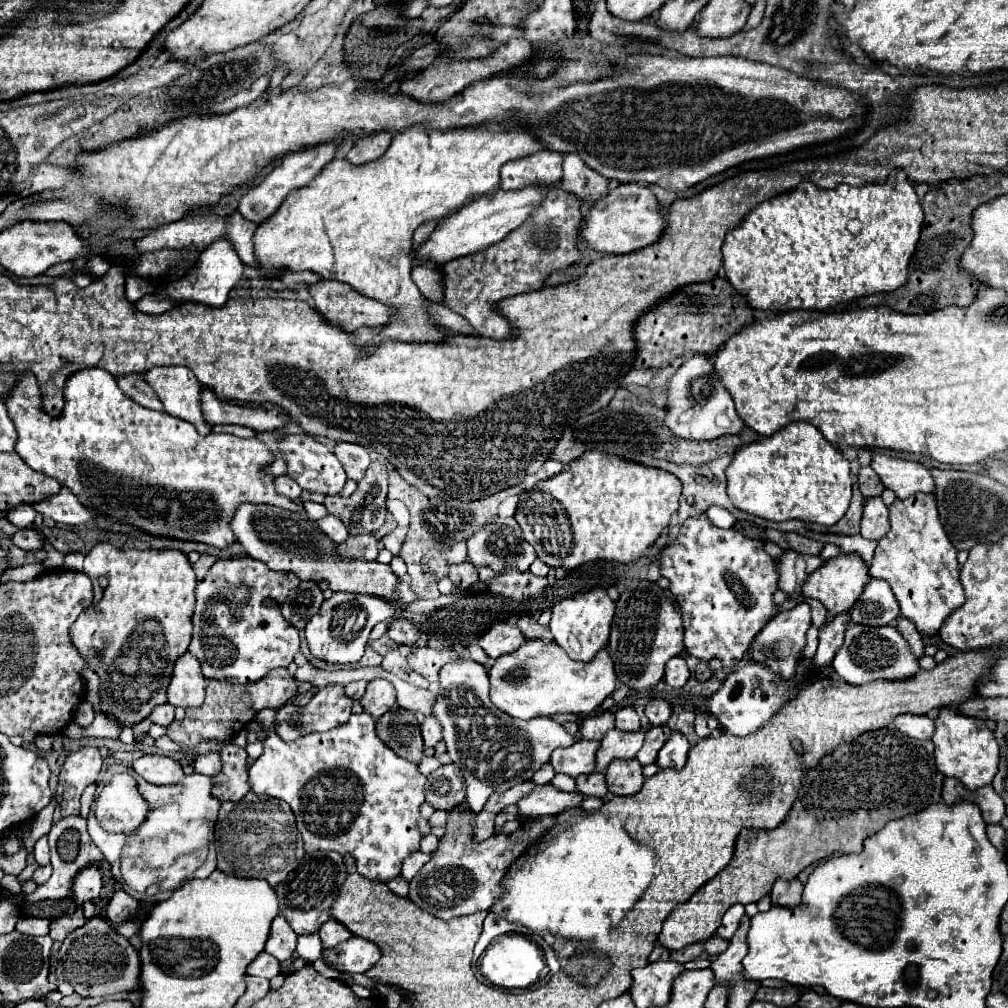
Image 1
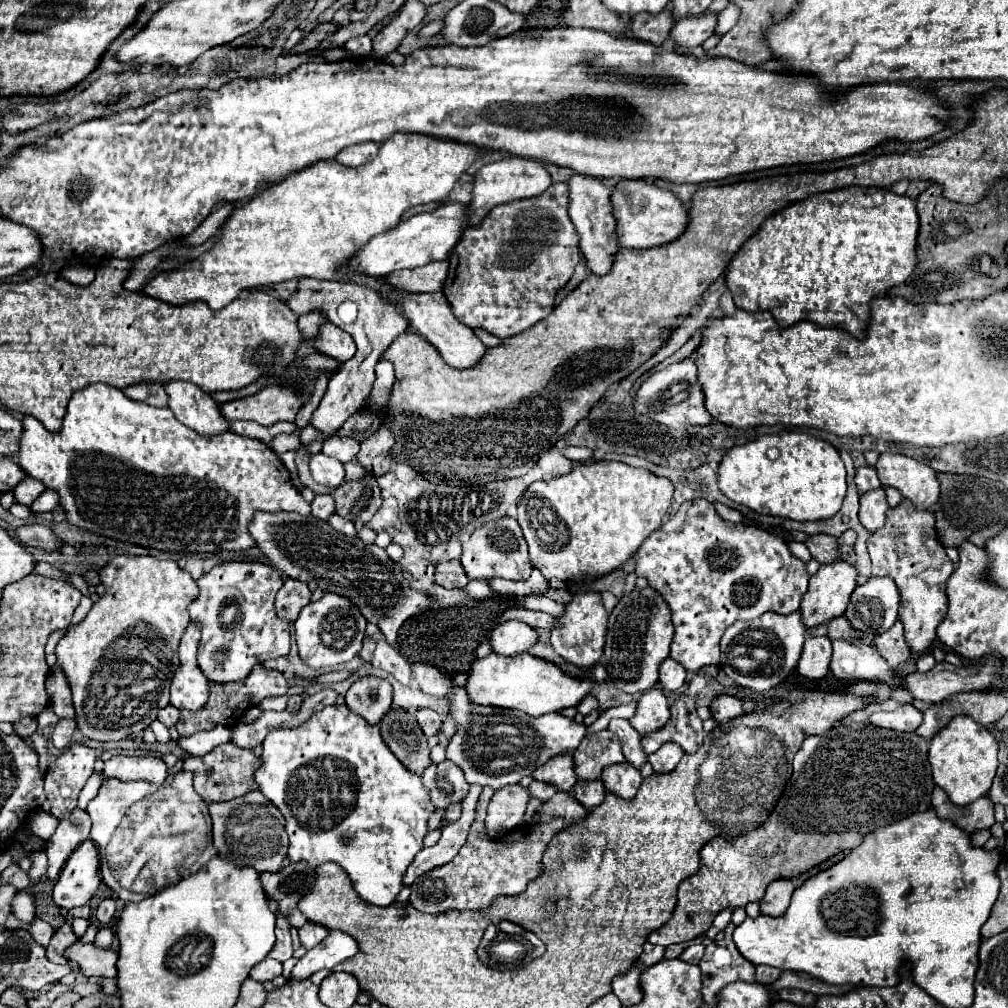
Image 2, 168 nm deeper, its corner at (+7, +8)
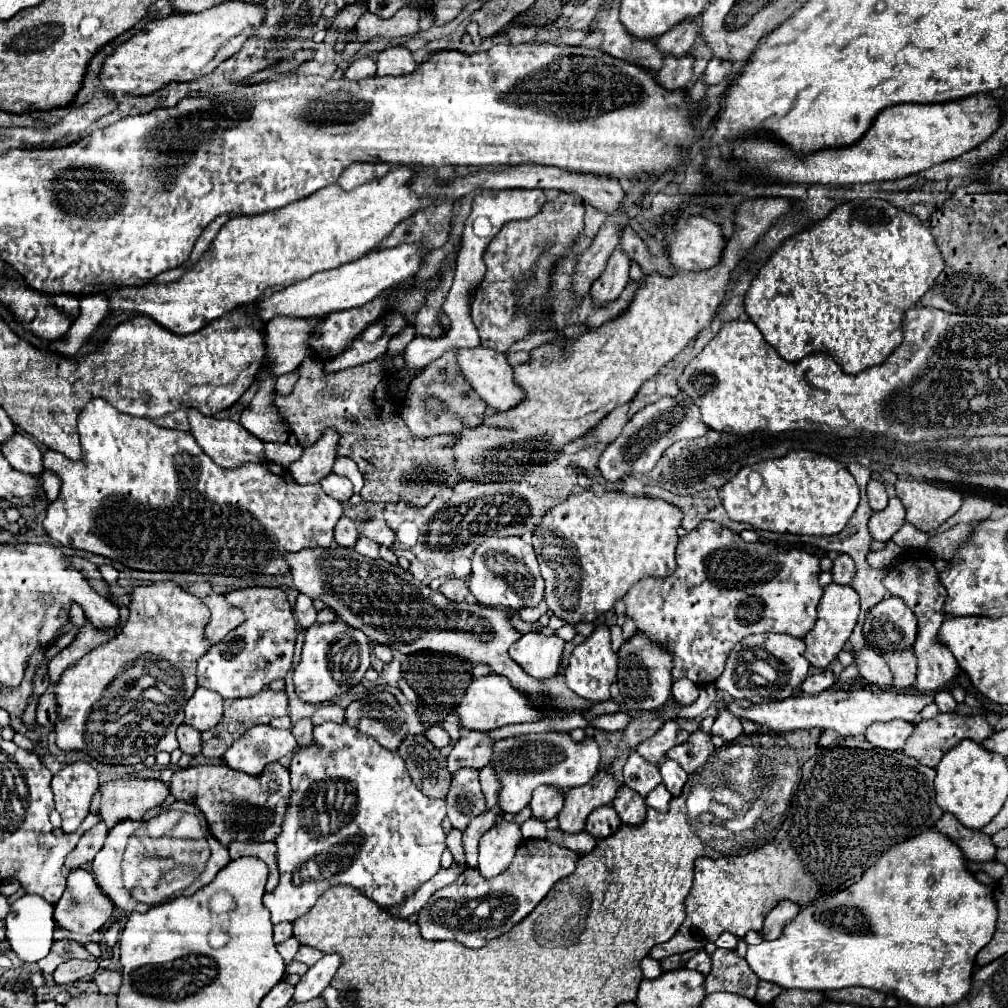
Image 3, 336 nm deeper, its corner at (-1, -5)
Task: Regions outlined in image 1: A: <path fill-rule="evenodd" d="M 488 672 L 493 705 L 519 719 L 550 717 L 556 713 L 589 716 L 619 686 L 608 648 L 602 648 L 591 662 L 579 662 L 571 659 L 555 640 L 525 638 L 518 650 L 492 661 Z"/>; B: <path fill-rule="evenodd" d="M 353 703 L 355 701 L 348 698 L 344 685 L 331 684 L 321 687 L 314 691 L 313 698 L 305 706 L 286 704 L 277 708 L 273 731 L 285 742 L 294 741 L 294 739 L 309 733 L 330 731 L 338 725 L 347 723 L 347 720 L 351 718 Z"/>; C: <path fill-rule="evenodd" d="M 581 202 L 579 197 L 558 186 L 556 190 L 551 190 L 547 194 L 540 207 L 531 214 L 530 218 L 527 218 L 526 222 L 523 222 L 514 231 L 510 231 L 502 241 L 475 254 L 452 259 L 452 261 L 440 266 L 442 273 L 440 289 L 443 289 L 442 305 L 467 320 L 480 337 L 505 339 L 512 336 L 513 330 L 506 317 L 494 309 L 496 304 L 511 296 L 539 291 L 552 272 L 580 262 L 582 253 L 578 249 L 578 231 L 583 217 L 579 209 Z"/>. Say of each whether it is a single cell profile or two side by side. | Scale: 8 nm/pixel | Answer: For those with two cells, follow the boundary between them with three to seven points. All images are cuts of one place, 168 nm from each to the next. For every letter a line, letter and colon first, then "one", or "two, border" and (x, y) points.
A: one
B: one
C: one

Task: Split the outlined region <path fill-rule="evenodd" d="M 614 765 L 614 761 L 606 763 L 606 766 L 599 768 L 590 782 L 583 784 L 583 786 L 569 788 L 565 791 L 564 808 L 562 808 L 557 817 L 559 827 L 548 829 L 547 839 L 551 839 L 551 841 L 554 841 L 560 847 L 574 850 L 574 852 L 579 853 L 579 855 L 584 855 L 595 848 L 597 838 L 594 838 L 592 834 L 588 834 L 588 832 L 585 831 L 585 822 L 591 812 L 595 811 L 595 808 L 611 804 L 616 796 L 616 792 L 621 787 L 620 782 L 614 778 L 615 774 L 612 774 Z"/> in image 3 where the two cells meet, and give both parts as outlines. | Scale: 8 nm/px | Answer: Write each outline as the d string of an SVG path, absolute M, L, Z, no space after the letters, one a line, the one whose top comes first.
M615 762L606 763L595 776L583 784L565 791L564 808L558 814L558 823L563 833L578 833L585 830L585 822L599 806L611 804L619 790L620 782L612 774Z
M560 828L548 829L547 839L551 839L557 843L560 847L566 847L569 850L574 850L574 852L579 853L579 855L584 855L590 852L596 846L597 838L594 838L592 834L588 834L585 830L581 832L570 834L563 833Z

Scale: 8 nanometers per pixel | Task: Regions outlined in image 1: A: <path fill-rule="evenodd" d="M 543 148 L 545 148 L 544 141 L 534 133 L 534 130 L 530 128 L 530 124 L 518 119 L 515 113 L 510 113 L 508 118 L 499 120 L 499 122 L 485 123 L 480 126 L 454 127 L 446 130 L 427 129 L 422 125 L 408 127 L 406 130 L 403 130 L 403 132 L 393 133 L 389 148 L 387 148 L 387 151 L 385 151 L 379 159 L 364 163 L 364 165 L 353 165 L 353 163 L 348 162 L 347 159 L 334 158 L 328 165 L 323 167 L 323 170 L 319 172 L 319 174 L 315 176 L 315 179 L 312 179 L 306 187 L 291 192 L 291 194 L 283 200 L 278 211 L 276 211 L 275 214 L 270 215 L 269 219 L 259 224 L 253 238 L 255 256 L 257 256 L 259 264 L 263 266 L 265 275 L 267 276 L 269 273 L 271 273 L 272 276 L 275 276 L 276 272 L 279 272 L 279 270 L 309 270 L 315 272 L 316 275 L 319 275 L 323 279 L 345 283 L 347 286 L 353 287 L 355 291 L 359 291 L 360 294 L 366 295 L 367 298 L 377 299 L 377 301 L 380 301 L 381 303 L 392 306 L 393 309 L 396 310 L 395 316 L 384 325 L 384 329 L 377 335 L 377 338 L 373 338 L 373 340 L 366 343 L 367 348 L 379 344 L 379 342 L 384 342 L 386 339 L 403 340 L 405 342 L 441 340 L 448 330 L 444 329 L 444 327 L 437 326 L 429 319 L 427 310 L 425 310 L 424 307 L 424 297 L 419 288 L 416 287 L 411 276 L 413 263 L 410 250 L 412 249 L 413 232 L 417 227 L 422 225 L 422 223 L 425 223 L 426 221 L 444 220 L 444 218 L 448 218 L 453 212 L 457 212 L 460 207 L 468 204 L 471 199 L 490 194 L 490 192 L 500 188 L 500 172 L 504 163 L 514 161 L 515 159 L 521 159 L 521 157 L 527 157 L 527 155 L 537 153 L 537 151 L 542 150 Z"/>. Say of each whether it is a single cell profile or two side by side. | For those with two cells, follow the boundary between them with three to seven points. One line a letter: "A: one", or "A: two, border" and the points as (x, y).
A: one

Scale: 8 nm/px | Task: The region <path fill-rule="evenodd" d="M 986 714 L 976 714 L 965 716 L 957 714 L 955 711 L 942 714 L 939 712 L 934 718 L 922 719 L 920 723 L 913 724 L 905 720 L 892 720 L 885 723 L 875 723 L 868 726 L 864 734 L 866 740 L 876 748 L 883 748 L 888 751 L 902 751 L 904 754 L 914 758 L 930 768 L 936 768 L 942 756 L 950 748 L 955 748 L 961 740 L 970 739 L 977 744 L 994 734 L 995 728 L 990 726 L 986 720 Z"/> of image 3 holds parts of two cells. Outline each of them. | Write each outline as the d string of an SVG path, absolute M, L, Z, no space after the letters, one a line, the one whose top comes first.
M955 711L945 714L939 712L934 718L922 719L920 723L915 725L915 731L912 736L908 737L907 744L904 745L901 751L918 760L920 764L936 768L940 760L942 760L942 756L950 748L955 748L961 740L970 739L977 742L977 744L981 744L983 740L994 734L995 728L990 726L986 717L986 714L983 713L973 716L962 716L962 714L957 714Z
M892 720L885 723L875 723L868 726L864 734L866 740L876 748L888 751L901 751L912 736L916 726L905 720Z

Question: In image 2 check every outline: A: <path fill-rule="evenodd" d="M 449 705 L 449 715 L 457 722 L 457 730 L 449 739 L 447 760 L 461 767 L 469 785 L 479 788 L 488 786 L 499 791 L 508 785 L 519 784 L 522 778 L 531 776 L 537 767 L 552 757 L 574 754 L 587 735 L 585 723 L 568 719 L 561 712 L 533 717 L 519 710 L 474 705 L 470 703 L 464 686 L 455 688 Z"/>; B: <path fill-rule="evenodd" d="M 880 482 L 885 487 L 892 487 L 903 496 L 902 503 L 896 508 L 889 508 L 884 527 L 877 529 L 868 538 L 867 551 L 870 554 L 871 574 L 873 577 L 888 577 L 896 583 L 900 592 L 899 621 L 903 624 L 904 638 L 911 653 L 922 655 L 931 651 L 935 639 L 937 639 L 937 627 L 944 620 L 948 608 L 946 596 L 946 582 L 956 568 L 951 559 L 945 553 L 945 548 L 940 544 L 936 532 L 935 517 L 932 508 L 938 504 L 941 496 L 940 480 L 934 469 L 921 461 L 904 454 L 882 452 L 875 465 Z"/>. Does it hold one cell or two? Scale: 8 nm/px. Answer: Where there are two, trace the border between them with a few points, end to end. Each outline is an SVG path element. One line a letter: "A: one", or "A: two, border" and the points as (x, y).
A: one
B: two, border (903, 498), (907, 498), (918, 510), (930, 510)

